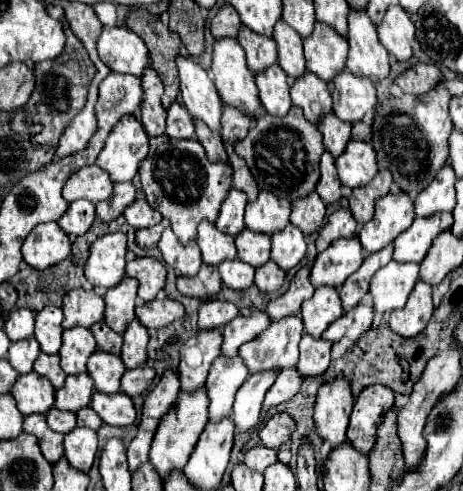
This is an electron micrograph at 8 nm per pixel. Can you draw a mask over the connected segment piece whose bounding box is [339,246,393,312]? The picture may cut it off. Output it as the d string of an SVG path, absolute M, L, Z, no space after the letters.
M387 246L379 250L379 254L371 254L371 258L365 258L361 268L355 274L351 274L351 278L347 278L347 282L339 288L345 312L353 310L363 300L363 296L369 292L369 280L377 270L381 270L385 264L391 262L391 256L393 256L393 246Z

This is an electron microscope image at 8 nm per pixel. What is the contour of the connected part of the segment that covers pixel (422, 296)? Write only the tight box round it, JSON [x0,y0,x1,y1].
[389,282,433,338]

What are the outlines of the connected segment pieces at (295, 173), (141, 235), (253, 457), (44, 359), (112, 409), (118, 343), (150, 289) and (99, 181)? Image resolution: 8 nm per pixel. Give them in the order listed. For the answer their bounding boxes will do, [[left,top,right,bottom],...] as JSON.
[[235,106,325,200],[135,220,169,248],[243,444,277,472],[33,354,67,390],[91,392,137,426],[91,322,123,354],[127,258,165,302],[63,164,113,204]]

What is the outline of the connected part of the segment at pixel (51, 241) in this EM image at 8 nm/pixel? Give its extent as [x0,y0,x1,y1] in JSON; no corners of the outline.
[21,222,71,270]

